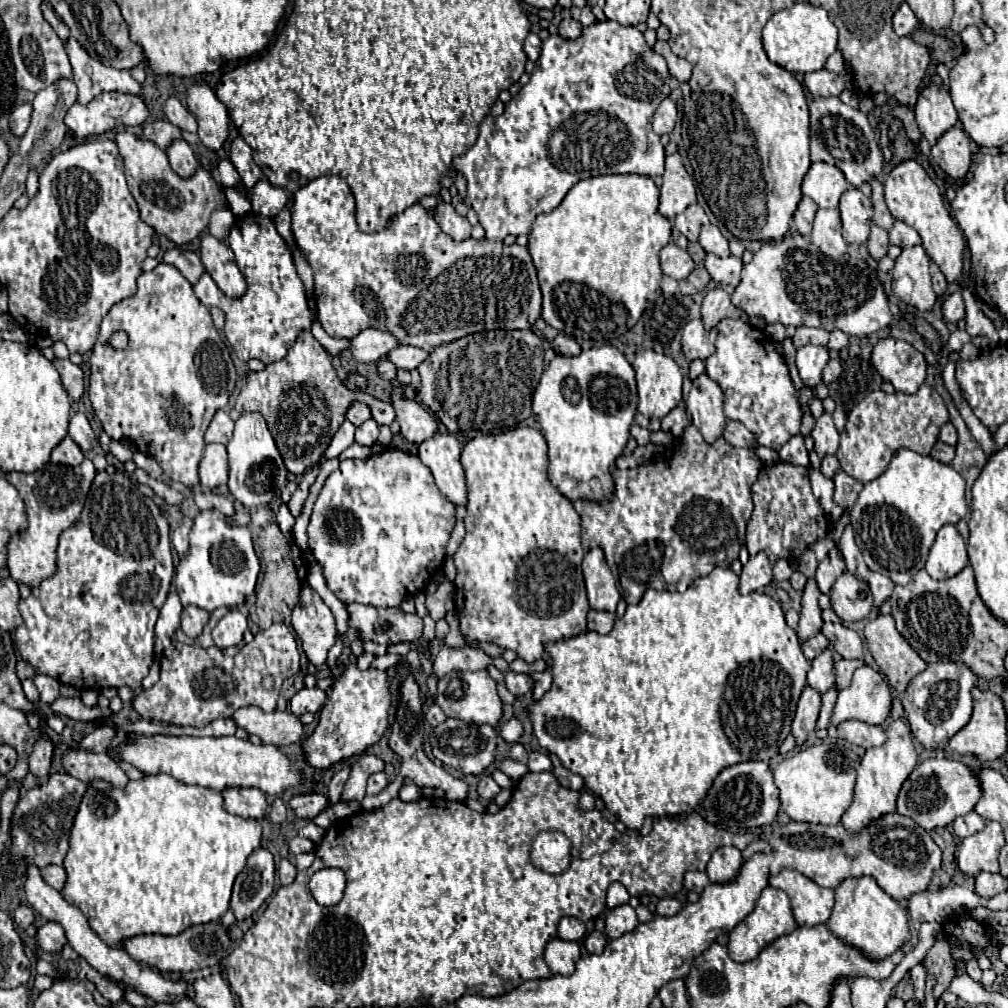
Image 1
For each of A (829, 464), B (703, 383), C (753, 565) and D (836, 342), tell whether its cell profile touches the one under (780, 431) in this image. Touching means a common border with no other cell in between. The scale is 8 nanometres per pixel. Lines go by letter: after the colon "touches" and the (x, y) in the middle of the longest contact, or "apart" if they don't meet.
A: apart
B: touches (723, 402)
C: apart
D: apart

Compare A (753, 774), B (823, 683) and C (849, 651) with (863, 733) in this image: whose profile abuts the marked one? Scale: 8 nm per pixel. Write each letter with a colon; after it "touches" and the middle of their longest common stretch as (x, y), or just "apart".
A: apart
B: apart
C: apart

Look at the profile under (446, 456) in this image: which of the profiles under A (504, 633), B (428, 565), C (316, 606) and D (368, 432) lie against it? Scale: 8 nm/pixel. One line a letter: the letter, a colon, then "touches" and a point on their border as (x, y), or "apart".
A: touches (464, 474)
B: touches (435, 481)
C: apart
D: apart

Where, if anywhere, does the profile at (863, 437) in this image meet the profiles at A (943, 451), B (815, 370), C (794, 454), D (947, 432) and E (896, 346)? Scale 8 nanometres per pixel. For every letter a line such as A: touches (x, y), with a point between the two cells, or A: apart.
A: touches (932, 448)
B: apart
C: apart
D: touches (939, 429)
E: touches (910, 393)

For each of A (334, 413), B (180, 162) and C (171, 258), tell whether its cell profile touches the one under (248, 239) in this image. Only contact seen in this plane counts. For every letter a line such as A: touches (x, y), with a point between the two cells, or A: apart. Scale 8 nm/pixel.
A: touches (288, 350)
B: apart
C: touches (199, 279)

